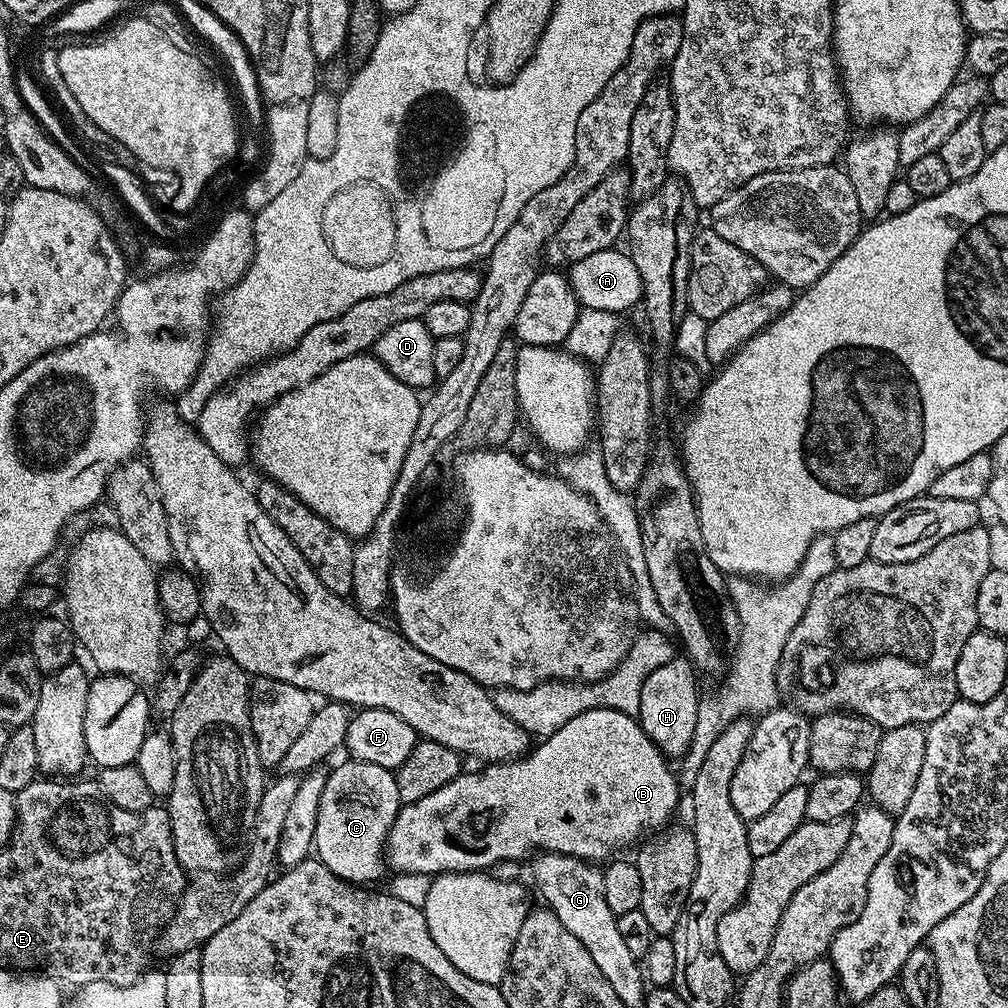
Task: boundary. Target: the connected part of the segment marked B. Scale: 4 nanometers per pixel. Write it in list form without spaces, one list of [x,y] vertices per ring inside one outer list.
[[[591,708],[578,714],[578,718],[570,718],[570,722],[566,722],[566,726],[562,726],[562,730],[554,730],[554,734],[543,737],[537,744],[540,745],[537,748],[535,745],[531,751],[518,760],[509,760],[502,764],[488,764],[481,767],[484,768],[481,772],[465,771],[463,774],[455,776],[446,786],[434,790],[434,794],[426,794],[426,798],[418,798],[418,802],[403,805],[394,820],[394,826],[390,826],[386,845],[387,867],[393,873],[422,874],[435,878],[441,872],[483,872],[490,870],[495,864],[503,860],[524,862],[537,850],[541,853],[566,854],[589,862],[604,862],[615,857],[619,853],[616,852],[619,848],[630,847],[629,849],[631,849],[641,839],[639,836],[643,834],[644,828],[660,830],[671,821],[668,820],[671,816],[673,819],[682,795],[677,773],[674,771],[673,765],[672,768],[668,765],[671,764],[669,757],[665,756],[658,746],[650,740],[636,716],[619,712],[613,708]]]

